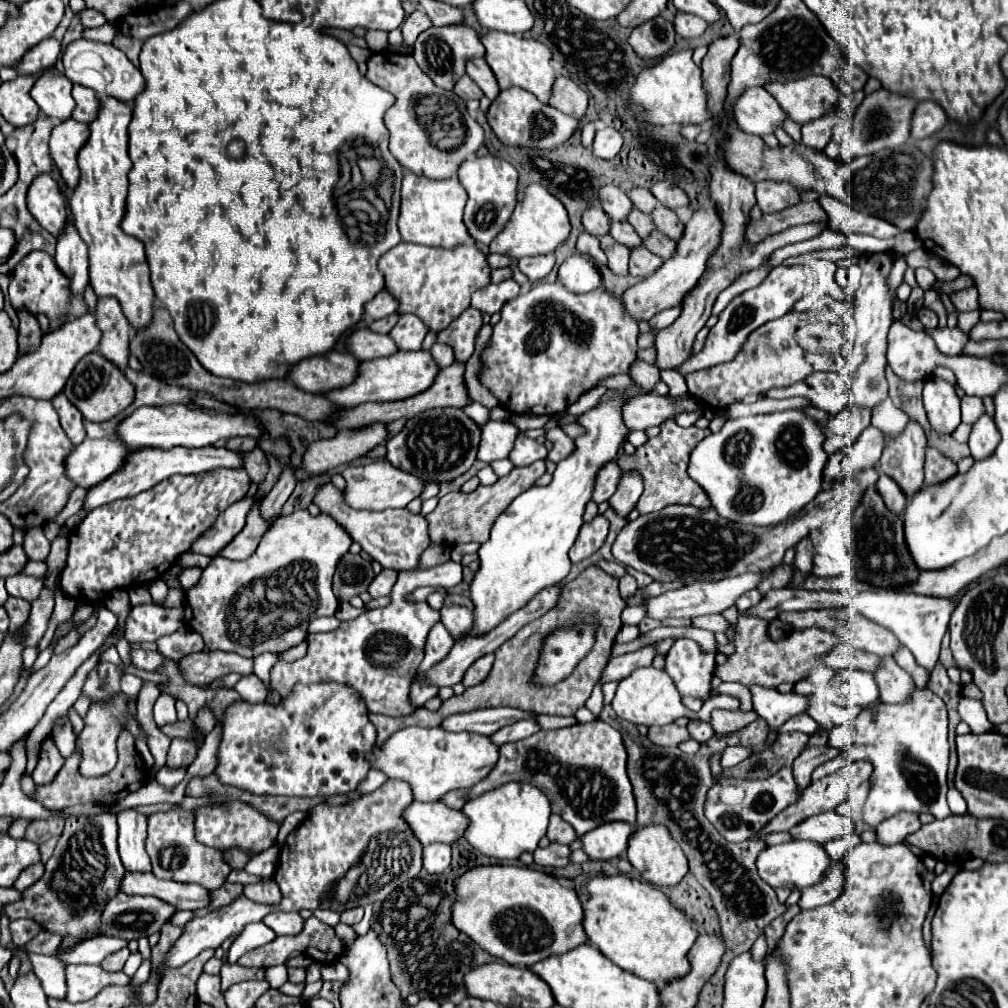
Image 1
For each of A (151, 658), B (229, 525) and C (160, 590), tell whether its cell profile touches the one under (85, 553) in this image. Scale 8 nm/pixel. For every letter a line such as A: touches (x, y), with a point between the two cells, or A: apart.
A: apart
B: touches (216, 521)
C: touches (153, 580)

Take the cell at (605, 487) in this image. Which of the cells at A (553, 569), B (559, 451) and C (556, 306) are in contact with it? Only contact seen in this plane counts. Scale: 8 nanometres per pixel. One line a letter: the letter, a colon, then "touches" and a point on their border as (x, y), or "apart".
A: touches (595, 478)
B: apart
C: apart

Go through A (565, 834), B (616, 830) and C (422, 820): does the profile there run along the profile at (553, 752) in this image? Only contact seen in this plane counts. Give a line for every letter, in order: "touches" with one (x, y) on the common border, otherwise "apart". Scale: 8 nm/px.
A: touches (566, 822)
B: touches (606, 822)
C: touches (449, 806)

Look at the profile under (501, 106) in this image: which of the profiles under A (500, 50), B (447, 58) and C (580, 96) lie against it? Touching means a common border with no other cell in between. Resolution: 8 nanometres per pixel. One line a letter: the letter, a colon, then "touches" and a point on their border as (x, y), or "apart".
A: touches (527, 91)
B: apart
C: touches (564, 112)

